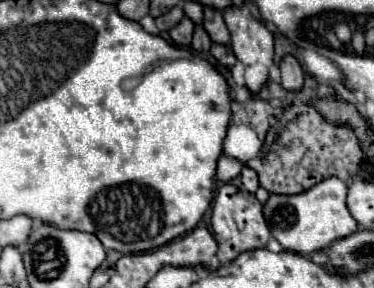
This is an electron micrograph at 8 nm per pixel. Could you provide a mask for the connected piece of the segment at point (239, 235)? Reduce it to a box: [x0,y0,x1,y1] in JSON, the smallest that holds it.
[212,183,270,263]

